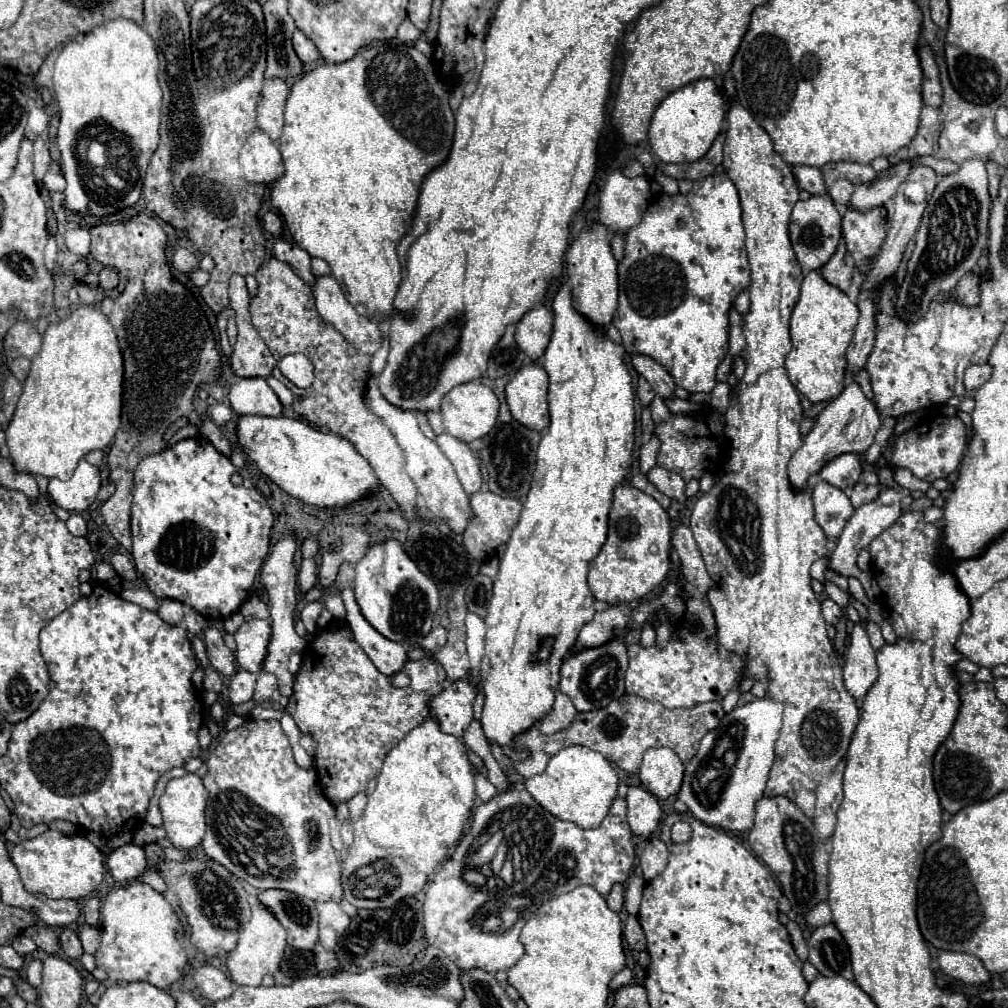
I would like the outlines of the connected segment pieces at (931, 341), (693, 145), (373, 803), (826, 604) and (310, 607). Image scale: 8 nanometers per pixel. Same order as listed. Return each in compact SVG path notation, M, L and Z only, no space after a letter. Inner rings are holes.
M887 281L883 291L879 291L879 319L875 333L877 341L867 359L867 371L875 393L875 405L883 417L903 417L909 411L947 403L953 397L957 359L937 349L933 309L919 319L919 323L899 323L899 319L895 319L895 285Z
M697 79L687 83L667 95L653 113L649 125L649 143L653 153L665 163L681 163L681 161L697 161L701 159L725 121L725 97L713 79Z
M429 719L409 731L385 757L375 791L367 797L363 815L353 823L355 841L343 861L341 883L345 899L359 909L381 909L423 891L429 875L443 861L449 847L457 844L471 817L475 803L475 769L465 755L465 745L439 729L437 719Z
M831 599L823 601L823 617L825 617L827 625L837 625L841 615L843 615L843 609L835 601L831 601Z
M319 601L307 603L303 607L301 621L303 621L303 625L305 625L305 629L307 629L309 635L315 635L315 631L317 631L317 617L319 617L321 611L323 611L323 603L319 603Z

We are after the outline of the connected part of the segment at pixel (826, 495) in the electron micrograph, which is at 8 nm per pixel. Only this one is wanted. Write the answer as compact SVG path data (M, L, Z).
M817 481L811 487L811 497L815 505L815 521L823 527L829 539L837 539L855 511L849 497L825 481Z

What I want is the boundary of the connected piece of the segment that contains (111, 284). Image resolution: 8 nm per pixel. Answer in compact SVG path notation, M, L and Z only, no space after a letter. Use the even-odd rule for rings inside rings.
M103 267L101 273L99 273L99 285L101 285L101 289L105 289L105 291L115 289L117 283L119 283L119 275L117 275L113 269Z

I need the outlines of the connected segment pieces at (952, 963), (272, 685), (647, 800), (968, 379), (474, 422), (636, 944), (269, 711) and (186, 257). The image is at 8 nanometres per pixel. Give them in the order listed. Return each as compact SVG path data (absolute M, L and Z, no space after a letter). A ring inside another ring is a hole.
M941 951L939 965L949 977L959 979L959 981L969 983L969 985L987 983L991 977L991 973L983 967L981 959L975 959L975 955L969 955L969 953Z
M261 671L257 675L257 685L255 685L255 701L257 703L263 703L263 701L269 701L273 691L277 689L277 677L273 673L267 673L267 671Z
M629 787L627 793L627 821L631 825L631 831L639 837L649 837L661 819L661 807L655 799L655 795L643 787Z
M981 363L981 365L969 365L965 369L965 389L971 393L975 389L979 389L983 383L987 383L987 379L991 377L991 365L989 363Z
M469 381L453 387L441 403L441 415L443 415L443 425L445 431L457 439L463 439L467 443L485 437L491 427L495 427L497 417L499 417L499 399L493 393L491 387L483 385L481 381Z
M629 915L629 917L625 919L623 935L625 935L625 941L629 943L631 949L635 949L635 951L645 951L645 935L643 935L643 927L639 925L637 917Z
M257 705L253 709L253 717L255 719L281 719L281 711L273 709L273 707L261 707L261 705Z
M177 249L175 255L173 255L173 267L183 271L183 273L189 273L189 271L195 271L197 269L197 257L187 251L187 249Z

